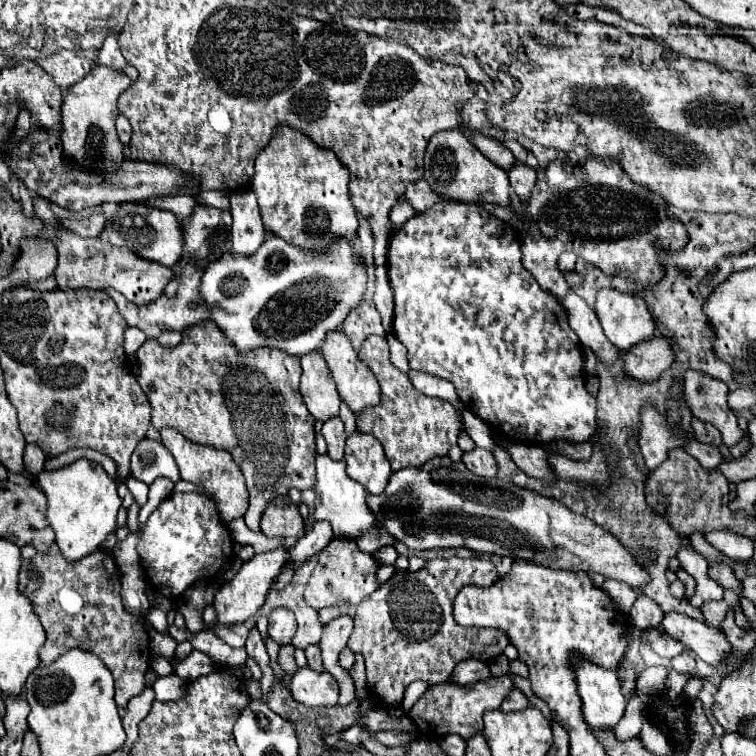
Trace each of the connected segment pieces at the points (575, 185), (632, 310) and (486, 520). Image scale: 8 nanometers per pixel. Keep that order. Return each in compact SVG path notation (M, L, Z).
M557 159L537 175L537 185L531 195L531 201L519 211L519 215L529 221L529 231L523 233L525 245L521 247L525 269L547 293L555 295L559 301L569 291L567 281L557 267L557 257L563 251L575 251L579 257L587 257L591 265L599 267L607 275L631 277L641 285L651 285L663 275L663 263L659 259L659 253L663 249L681 249L687 243L685 227L673 215L667 215L665 209L665 201L643 185L629 181L615 159L589 159L583 167L583 173L579 169L573 169L569 163Z
M601 289L595 303L595 313L607 339L619 349L629 351L641 341L655 335L655 321L647 305L631 295L615 289Z
M435 457L419 469L401 469L393 473L387 489L381 495L367 495L367 503L371 511L377 515L377 521L409 549L465 547L475 553L491 553L499 557L513 555L515 559L529 559L551 569L591 569L595 573L605 575L607 579L623 581L633 589L647 581L647 573L637 565L629 551L615 537L603 531L587 517L569 511L557 499L539 495L513 483L505 483L501 479L483 479L471 473L463 463L455 463L449 457Z

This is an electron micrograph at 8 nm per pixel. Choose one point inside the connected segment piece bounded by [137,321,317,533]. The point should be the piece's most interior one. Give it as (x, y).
(197, 387)

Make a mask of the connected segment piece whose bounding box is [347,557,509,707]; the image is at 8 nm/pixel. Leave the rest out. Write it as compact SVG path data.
M433 559L427 561L423 569L417 573L395 573L387 583L379 585L375 593L365 597L357 609L355 609L355 629L349 637L347 647L353 653L361 653L365 657L365 663L375 667L379 673L367 673L367 689L373 697L379 697L379 701L385 707L399 705L403 701L403 693L407 685L415 679L429 681L429 683L441 683L449 681L453 669L463 659L481 659L489 663L493 657L501 655L503 649L509 645L509 637L491 627L461 627L453 619L453 601L463 585L477 585L487 587L493 585L497 579L495 565L489 559Z

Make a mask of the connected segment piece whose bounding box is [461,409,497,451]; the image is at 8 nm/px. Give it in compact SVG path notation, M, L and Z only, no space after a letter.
M467 409L461 413L463 417L463 425L465 425L465 433L475 441L477 447L483 447L483 449L493 449L497 447L497 441L493 437L493 431L489 429L489 425L485 421L481 421L479 417L471 415Z

